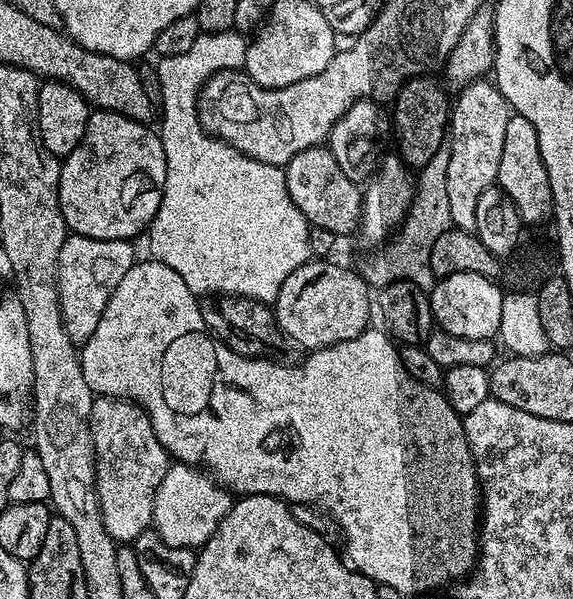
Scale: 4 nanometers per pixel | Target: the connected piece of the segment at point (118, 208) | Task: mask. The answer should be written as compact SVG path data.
M94 109L87 120L87 128L83 132L83 136L79 140L79 144L72 152L64 155L61 162L61 175L59 176L59 204L63 212L63 220L66 227L74 234L82 234L88 238L95 240L119 240L124 238L126 240L136 239L136 234L146 229L149 223L153 221L155 212L159 212L159 204L161 203L161 193L165 187L167 180L167 156L163 150L161 143L161 135L156 129L150 128L144 122L136 122L122 114L116 114L113 110L98 110Z

